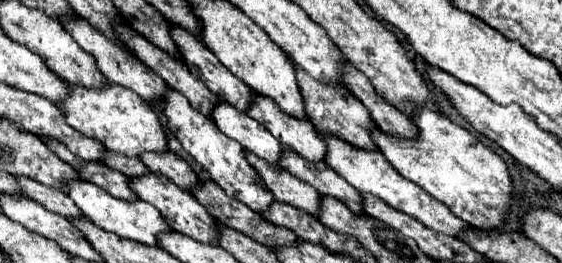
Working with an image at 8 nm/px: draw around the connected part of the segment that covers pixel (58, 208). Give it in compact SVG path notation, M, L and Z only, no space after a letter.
M17 177L23 193L41 203L45 209L53 211L53 213L59 213L67 219L87 219L83 213L79 213L79 207L75 207L75 203L71 203L69 195L63 193L63 191L57 191L57 189L51 189L51 187L45 187L33 179L27 179L27 177Z

